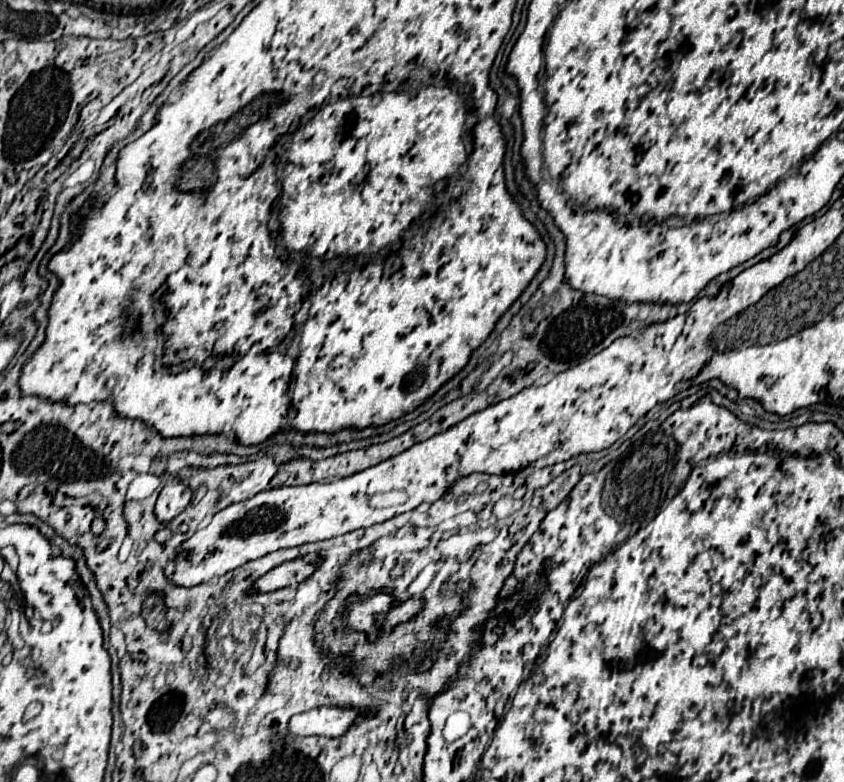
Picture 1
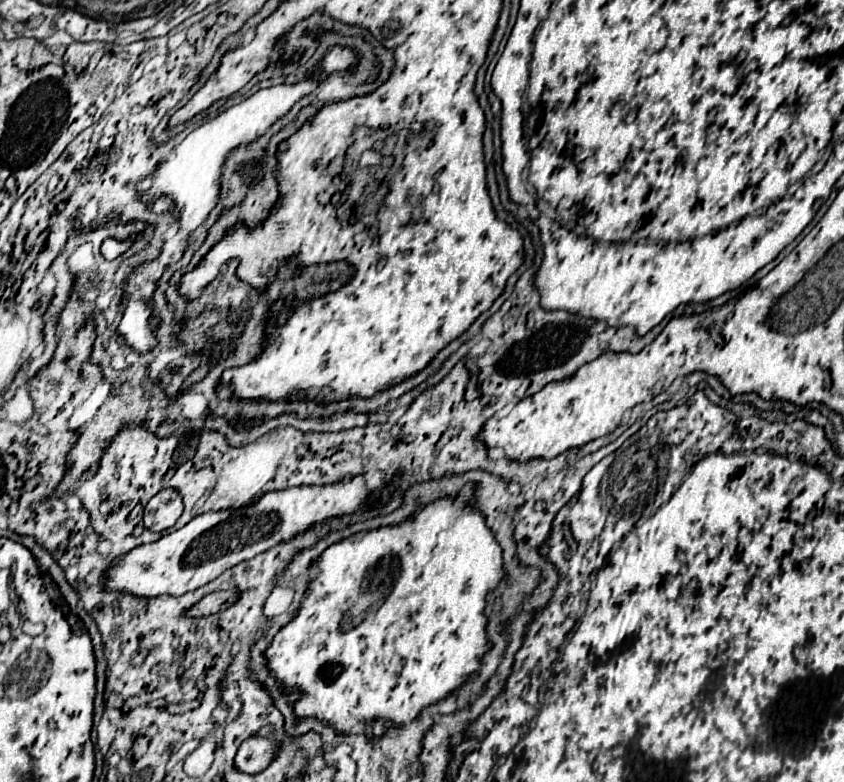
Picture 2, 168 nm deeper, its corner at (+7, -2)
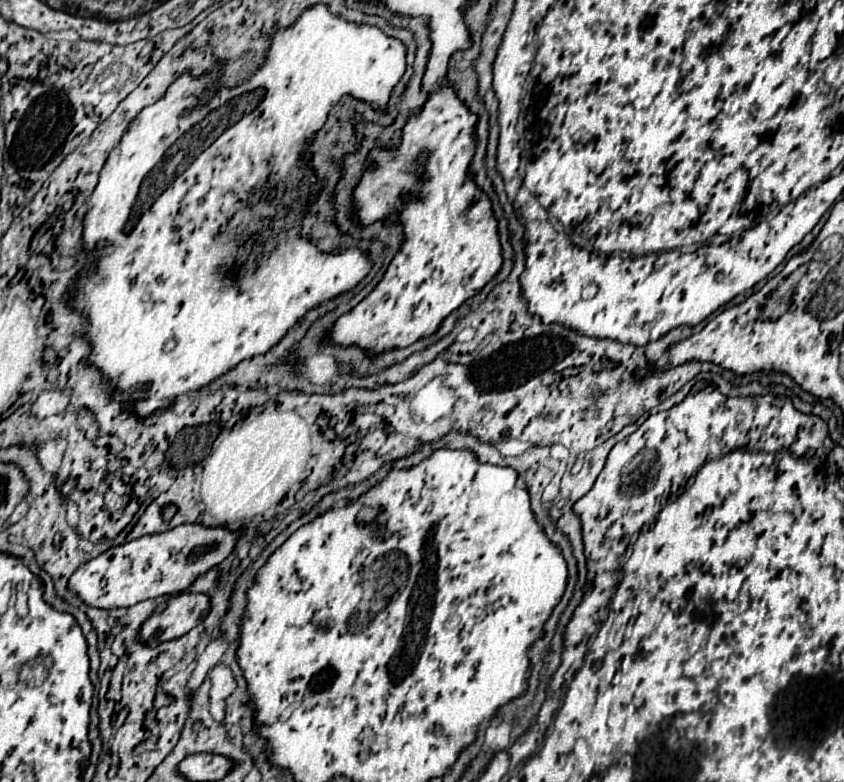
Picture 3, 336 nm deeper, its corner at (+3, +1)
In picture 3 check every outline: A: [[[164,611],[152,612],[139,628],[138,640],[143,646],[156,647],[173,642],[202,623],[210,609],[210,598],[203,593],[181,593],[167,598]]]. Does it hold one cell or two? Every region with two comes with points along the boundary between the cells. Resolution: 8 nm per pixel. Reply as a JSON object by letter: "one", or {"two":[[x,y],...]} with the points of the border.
{"A":"one"}

